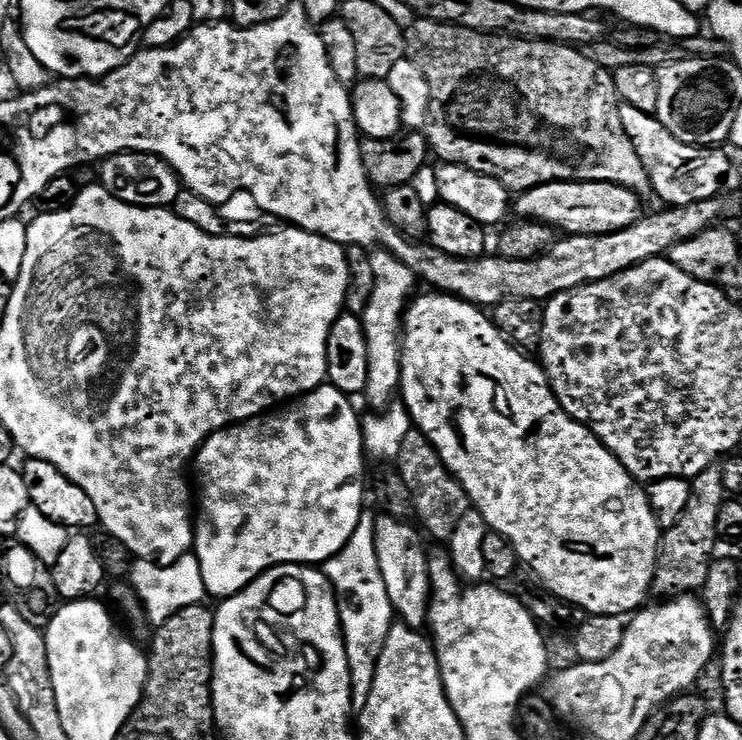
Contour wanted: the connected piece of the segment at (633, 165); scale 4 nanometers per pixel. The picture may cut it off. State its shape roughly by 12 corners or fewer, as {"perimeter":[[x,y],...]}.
{"perimeter":[[416,18],[437,161],[652,184],[579,47]]}

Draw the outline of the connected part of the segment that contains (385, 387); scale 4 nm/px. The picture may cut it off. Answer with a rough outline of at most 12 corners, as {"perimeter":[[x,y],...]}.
{"perimeter":[[393,252],[371,253],[362,313],[363,395],[383,410],[400,386],[400,337],[418,278]]}

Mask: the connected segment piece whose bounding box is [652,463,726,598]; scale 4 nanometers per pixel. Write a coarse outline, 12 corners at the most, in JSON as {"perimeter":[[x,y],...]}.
{"perimeter":[[720,464],[691,477],[660,537],[652,592],[699,593],[718,552]]}

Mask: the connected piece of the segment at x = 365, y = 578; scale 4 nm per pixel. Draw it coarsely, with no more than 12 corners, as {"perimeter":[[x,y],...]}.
{"perimeter":[[375,519],[322,566],[336,594],[352,679],[366,706],[394,611]]}

